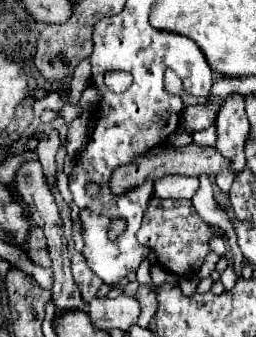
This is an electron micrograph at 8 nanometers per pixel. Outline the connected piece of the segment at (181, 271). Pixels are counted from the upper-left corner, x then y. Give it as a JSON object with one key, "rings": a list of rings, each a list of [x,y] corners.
{"rings":[[[152,197],[148,201],[142,227],[136,233],[138,241],[154,251],[158,265],[178,277],[190,277],[198,273],[204,257],[210,253],[208,241],[212,235],[214,231],[194,211],[190,199],[160,199],[160,197]]]}

